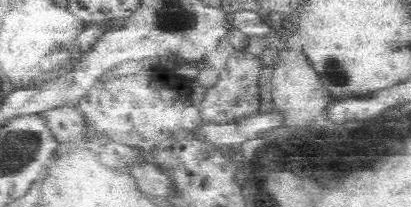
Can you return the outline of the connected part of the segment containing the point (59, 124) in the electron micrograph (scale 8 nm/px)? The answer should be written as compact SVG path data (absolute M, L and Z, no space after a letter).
M73 103L48 110L40 108L40 110L40 112L36 112L35 114L44 119L44 123L46 123L46 126L61 145L63 145L64 140L69 143L70 139L77 137L80 137L80 140L85 144L84 119L76 111Z

